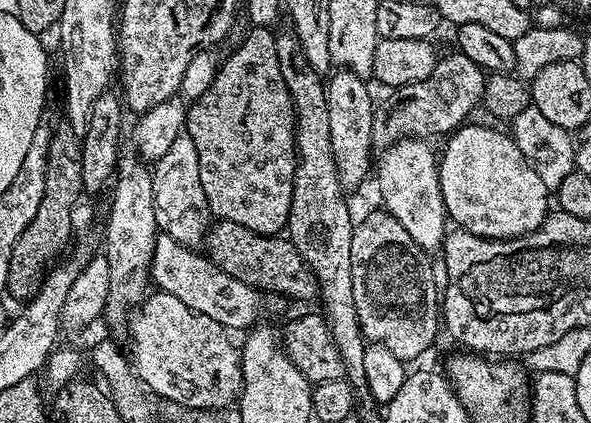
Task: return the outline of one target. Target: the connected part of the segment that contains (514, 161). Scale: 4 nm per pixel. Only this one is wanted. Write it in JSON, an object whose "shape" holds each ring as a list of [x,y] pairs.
{"shape":[[[461,126],[451,132],[447,140],[448,148],[439,156],[440,188],[449,220],[459,230],[469,231],[483,239],[517,239],[519,235],[529,235],[540,230],[550,214],[550,192],[542,185],[542,177],[534,171],[524,154],[518,149],[511,134],[495,131],[492,127]]]}

